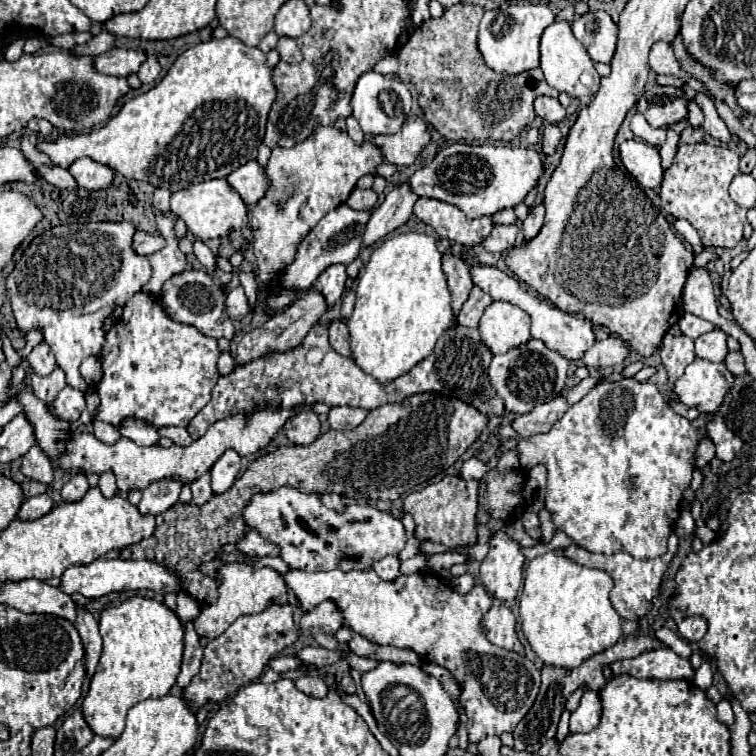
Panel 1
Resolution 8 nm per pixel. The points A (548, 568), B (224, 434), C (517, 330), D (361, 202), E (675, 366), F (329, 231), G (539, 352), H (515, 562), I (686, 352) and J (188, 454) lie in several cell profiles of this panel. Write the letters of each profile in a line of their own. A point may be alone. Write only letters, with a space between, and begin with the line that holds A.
A
B J
C
D
E I
F
G
H

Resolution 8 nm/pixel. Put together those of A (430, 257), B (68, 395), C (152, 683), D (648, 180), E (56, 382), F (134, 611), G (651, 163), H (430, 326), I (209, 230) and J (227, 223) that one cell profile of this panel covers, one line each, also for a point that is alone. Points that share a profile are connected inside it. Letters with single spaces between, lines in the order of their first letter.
A H
B
C F
D G
E
I J

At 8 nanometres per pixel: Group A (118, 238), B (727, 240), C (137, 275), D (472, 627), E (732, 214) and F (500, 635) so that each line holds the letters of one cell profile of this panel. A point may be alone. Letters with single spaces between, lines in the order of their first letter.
A C
B E
D
F

